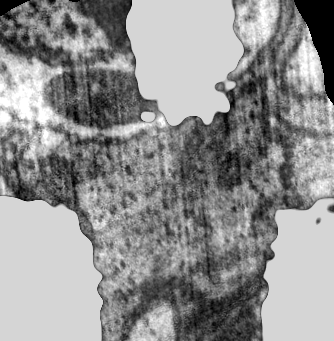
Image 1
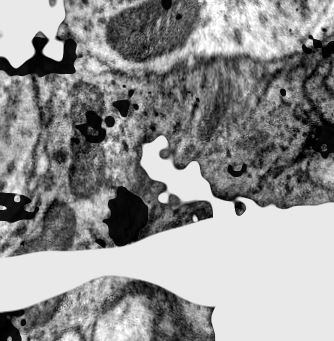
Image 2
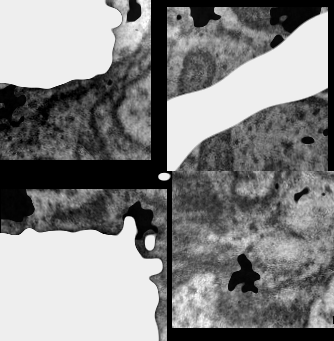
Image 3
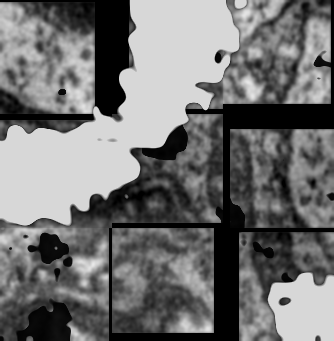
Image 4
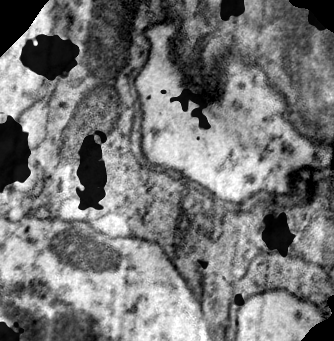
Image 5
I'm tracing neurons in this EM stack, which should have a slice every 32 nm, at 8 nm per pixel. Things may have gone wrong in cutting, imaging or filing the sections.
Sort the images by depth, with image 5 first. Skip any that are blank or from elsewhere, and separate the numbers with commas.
5, 4, 3, 2, 1

